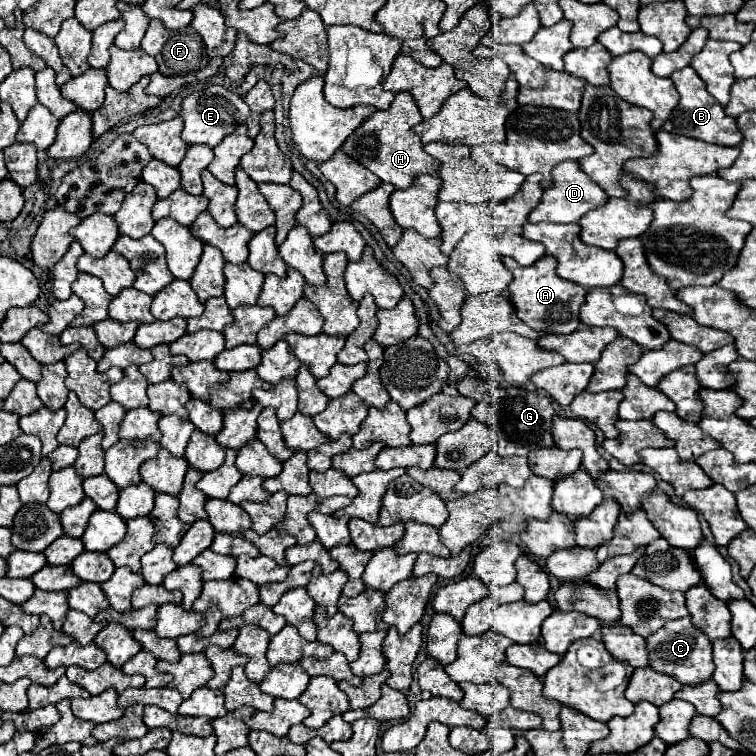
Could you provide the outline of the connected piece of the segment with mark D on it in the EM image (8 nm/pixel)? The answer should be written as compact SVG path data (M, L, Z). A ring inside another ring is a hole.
M562 161L562 163L558 163L554 167L552 177L554 177L554 187L544 191L540 205L530 213L532 223L540 223L540 221L576 223L576 221L582 219L582 215L586 215L594 207L600 207L600 205L604 205L608 201L608 195L586 173L582 173L582 169L578 167L578 161Z

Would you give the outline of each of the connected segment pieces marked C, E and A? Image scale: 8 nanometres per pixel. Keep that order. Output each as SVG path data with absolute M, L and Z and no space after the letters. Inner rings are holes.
M690 615L666 623L666 627L660 627L654 635L648 635L646 641L648 641L648 663L652 669L666 667L666 669L656 669L656 671L678 679L682 685L698 685L712 677L714 673L712 641L706 639L706 635L698 627L692 625Z
M210 85L204 91L192 93L182 101L182 111L180 117L184 121L184 131L182 131L182 139L188 145L194 143L204 143L208 147L216 147L226 135L230 135L238 125L242 125L248 117L248 105L244 103L244 99L224 87L218 85Z
M544 255L530 267L520 267L514 259L504 257L502 259L508 271L512 271L514 281L510 283L510 299L512 305L516 307L516 315L530 325L534 331L544 331L544 333L572 333L580 327L580 307L586 299L586 289L564 281L562 277L556 275L556 259L550 255Z

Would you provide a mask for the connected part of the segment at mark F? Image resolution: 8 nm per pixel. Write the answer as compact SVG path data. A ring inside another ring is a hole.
M150 19L150 27L140 47L156 59L158 71L168 77L198 71L210 61L206 47L202 47L202 39L194 35L190 25L178 31L168 31L162 21Z

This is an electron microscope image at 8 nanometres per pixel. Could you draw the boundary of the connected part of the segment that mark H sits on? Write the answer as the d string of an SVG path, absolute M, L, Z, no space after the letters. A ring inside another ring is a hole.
M396 93L390 109L376 111L372 117L368 117L362 127L358 127L350 139L342 145L342 151L362 163L366 169L370 169L376 177L380 177L384 183L392 183L396 189L406 189L414 183L418 175L424 173L438 173L438 163L424 151L418 135L412 131L414 125L422 121L422 115L418 111L418 105L414 103L410 93Z

